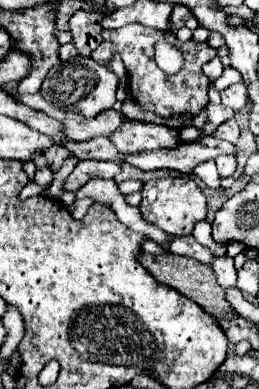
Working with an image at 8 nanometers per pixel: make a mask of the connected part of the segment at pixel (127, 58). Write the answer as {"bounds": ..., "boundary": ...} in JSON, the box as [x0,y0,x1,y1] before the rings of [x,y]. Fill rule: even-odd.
{"bounds":[92,23,216,117],"boundary":[[[140,23],[124,25],[120,29],[104,29],[102,31],[104,39],[98,45],[98,49],[92,51],[92,59],[98,61],[100,65],[106,65],[108,61],[112,61],[114,55],[120,55],[130,79],[130,95],[142,109],[152,111],[160,117],[170,117],[174,113],[198,115],[200,109],[208,103],[208,85],[210,85],[208,77],[202,73],[202,65],[216,57],[216,49],[212,49],[208,43],[176,41],[176,45],[186,55],[186,67],[178,75],[166,75],[154,61],[154,43],[162,35],[168,35],[168,31],[156,31]]]}

